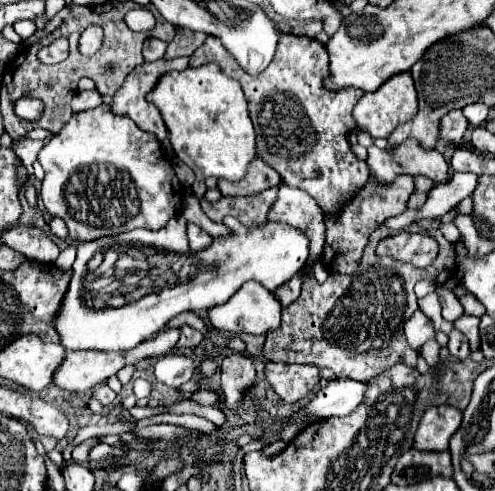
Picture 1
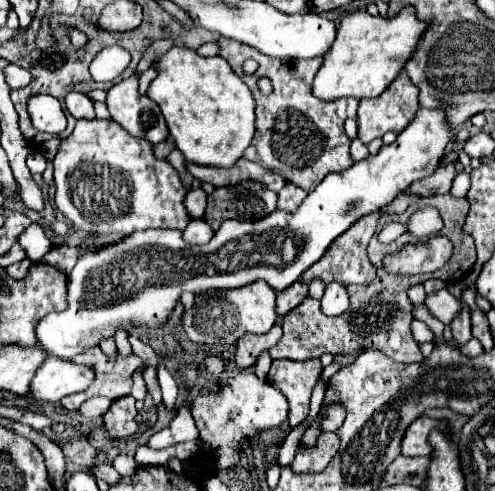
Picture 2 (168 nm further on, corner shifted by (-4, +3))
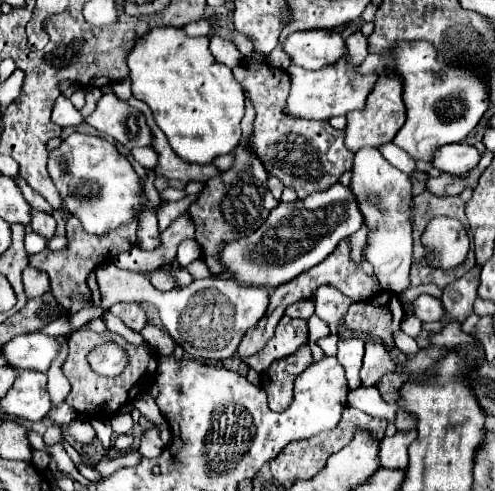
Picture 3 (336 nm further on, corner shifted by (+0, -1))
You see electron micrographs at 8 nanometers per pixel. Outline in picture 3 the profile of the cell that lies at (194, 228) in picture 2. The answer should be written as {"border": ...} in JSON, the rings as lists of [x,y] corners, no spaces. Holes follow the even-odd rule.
{"border":[[[185,239],[181,245],[179,245],[179,251],[177,251],[177,261],[187,267],[189,263],[201,259],[201,247],[195,239]]]}

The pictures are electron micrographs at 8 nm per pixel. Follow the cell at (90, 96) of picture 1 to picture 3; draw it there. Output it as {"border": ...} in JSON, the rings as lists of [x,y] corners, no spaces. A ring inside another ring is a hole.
{"border":[[[59,95],[59,97],[57,97],[51,119],[53,119],[59,127],[77,127],[77,125],[81,125],[81,123],[85,121],[85,117],[73,107],[73,103],[71,103],[65,95]]]}

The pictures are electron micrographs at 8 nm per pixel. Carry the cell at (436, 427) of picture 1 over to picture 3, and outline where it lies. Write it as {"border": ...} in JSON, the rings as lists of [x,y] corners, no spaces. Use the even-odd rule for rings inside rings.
{"border":[[[397,431],[391,437],[385,437],[379,447],[381,467],[387,469],[405,469],[409,463],[407,449],[417,439],[417,431]]]}

